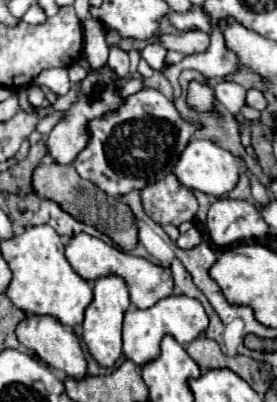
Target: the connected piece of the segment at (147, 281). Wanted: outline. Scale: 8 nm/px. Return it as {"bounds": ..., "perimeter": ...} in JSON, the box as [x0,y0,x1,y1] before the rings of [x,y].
{"bounds":[65,233,173,309],"perimeter":[[[79,233],[67,243],[65,255],[67,255],[71,267],[75,269],[75,273],[79,277],[83,277],[85,281],[95,281],[103,275],[119,275],[121,279],[125,279],[125,283],[129,287],[131,303],[137,309],[153,307],[159,299],[165,299],[167,295],[173,295],[173,275],[167,267],[161,267],[161,265],[149,263],[147,259],[123,253],[117,247],[107,245],[105,241],[101,241],[97,237],[91,237],[87,233]]]}

